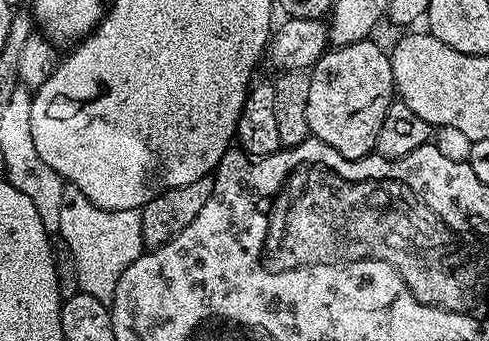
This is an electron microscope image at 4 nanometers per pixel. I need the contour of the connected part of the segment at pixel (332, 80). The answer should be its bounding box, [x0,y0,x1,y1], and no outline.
[308,39,396,159]

